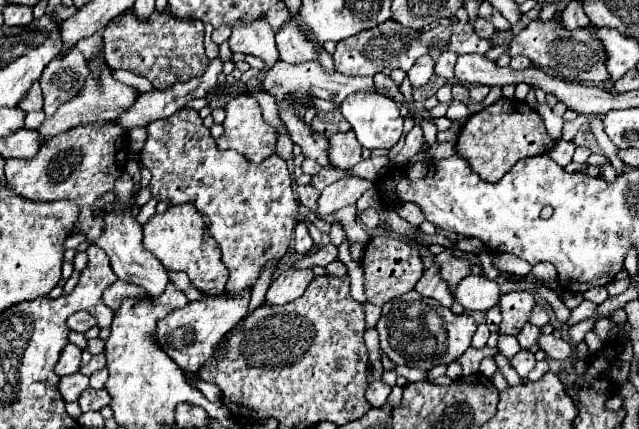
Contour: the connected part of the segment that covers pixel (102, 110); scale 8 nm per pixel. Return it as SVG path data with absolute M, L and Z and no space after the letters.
M104 69L104 73L102 73L102 87L96 87L96 83L94 83L94 79L92 77L88 77L88 81L86 81L86 85L84 85L84 89L72 99L72 101L68 101L68 103L64 103L60 109L58 109L58 113L54 113L50 119L46 119L40 127L38 127L38 131L44 135L44 137L54 137L54 135L58 135L58 133L66 133L68 129L76 129L76 125L90 125L90 123L96 123L96 121L112 121L112 119L116 119L124 109L128 109L132 103L134 103L134 99L138 97L136 93L136 89L132 89L132 87L128 87L128 85L124 85L124 83L118 83L116 79L112 79L112 73L108 73L108 69Z

